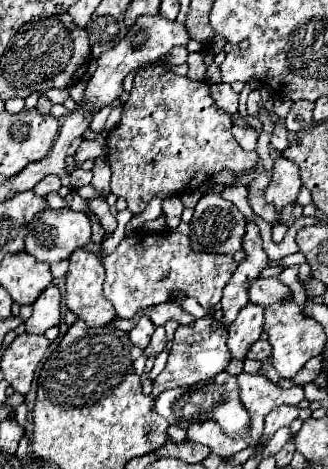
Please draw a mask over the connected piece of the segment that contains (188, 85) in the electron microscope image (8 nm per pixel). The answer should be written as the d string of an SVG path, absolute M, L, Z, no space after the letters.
M149 66L137 72L129 100L123 104L123 116L115 130L107 138L107 158L111 162L113 178L111 192L127 200L127 210L137 216L147 208L147 202L155 198L155 192L179 194L197 190L205 180L221 170L245 172L259 162L257 152L245 152L231 134L231 116L217 108L209 96L205 82L193 82L185 76L167 72L163 66Z

